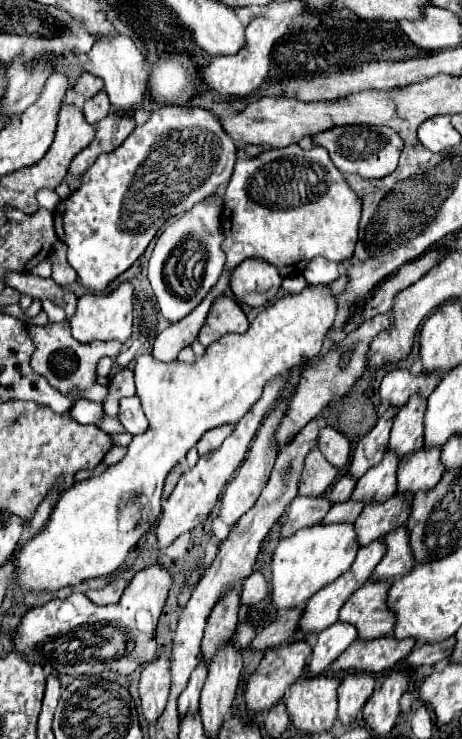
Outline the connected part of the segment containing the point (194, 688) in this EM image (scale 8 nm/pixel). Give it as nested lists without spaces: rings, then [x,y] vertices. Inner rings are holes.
[[[200,662],[200,664],[196,666],[196,670],[192,672],[186,690],[184,690],[184,692],[180,694],[180,698],[178,698],[178,712],[180,712],[180,716],[198,714],[198,708],[200,708],[198,700],[200,700],[200,692],[202,692],[206,674],[208,674],[208,664],[206,664],[206,662]]]

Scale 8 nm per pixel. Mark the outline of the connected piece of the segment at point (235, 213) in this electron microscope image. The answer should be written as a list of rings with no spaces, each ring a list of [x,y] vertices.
[[[288,146],[288,148],[274,148],[258,158],[252,160],[238,160],[234,166],[234,174],[226,186],[224,192],[224,212],[222,212],[222,230],[224,230],[224,242],[222,250],[226,254],[226,266],[218,280],[218,284],[208,292],[208,296],[180,322],[170,324],[164,332],[160,332],[154,340],[154,358],[162,362],[176,360],[178,352],[186,346],[190,346],[196,340],[196,334],[200,332],[200,326],[204,326],[204,318],[208,318],[208,310],[212,308],[212,302],[228,290],[228,282],[232,276],[232,270],[244,262],[246,258],[260,258],[270,262],[280,270],[282,276],[290,276],[298,272],[298,264],[308,264],[316,256],[324,256],[334,262],[348,260],[354,254],[356,238],[358,238],[358,224],[362,216],[362,200],[350,190],[346,184],[346,178],[340,170],[336,170],[334,162],[328,158],[328,150],[324,148],[312,148],[302,150],[300,146]]]

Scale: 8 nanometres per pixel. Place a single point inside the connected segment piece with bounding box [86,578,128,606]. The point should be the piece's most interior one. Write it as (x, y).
(111, 592)

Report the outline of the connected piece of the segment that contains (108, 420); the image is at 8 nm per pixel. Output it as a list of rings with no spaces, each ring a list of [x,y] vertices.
[[[104,415],[102,422],[99,422],[97,426],[109,435],[125,432],[125,429],[122,424],[120,424],[119,420],[108,415]]]

